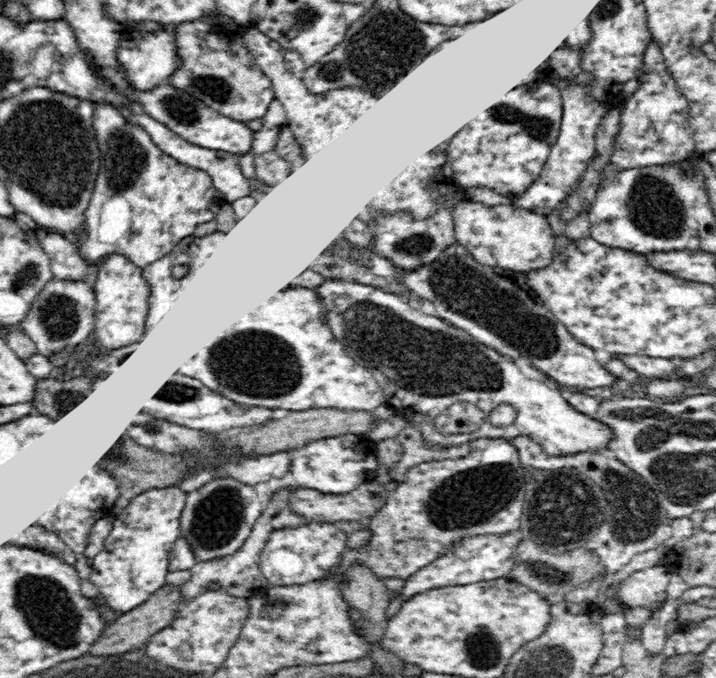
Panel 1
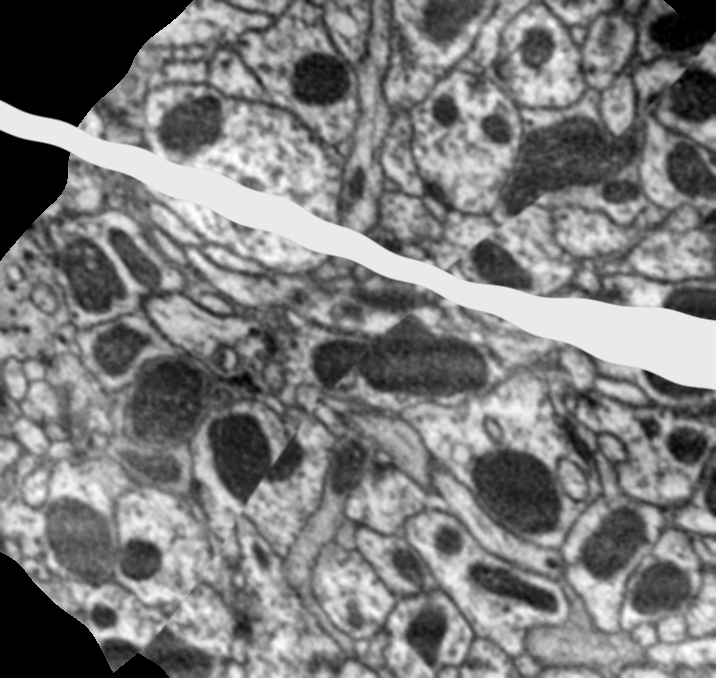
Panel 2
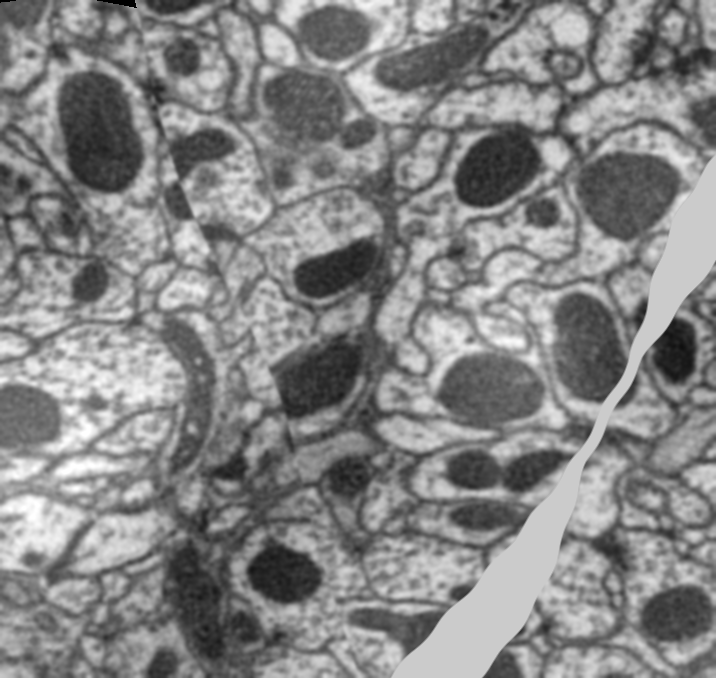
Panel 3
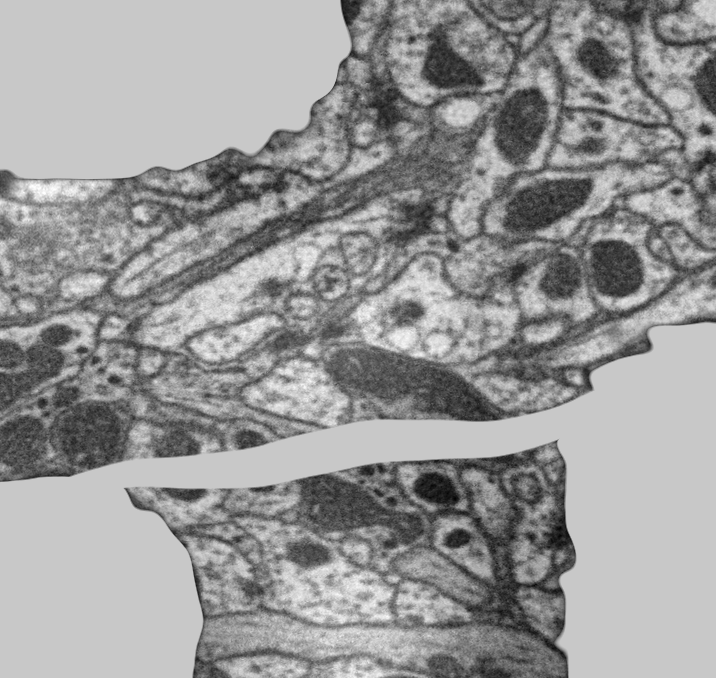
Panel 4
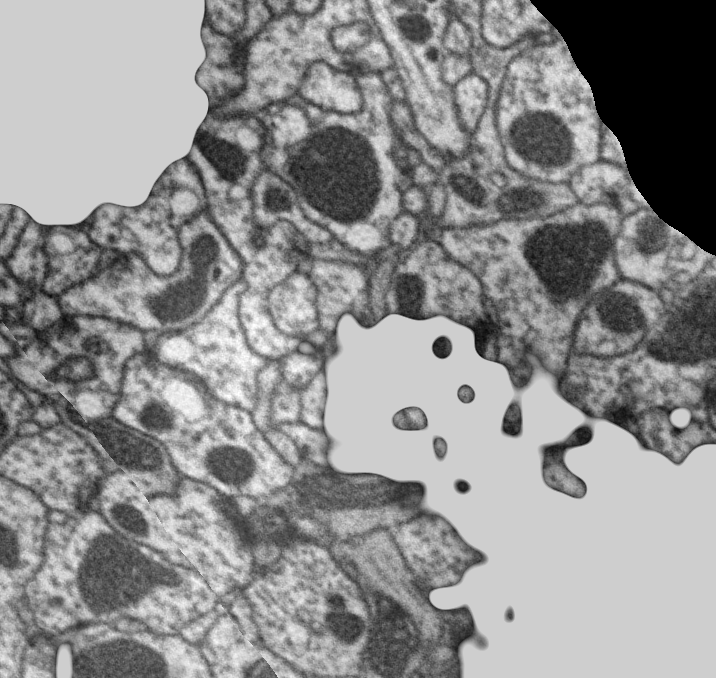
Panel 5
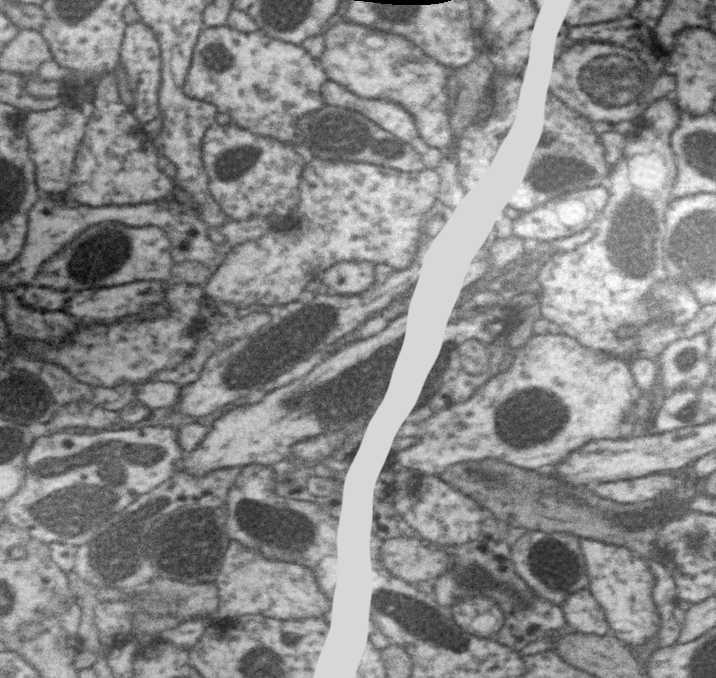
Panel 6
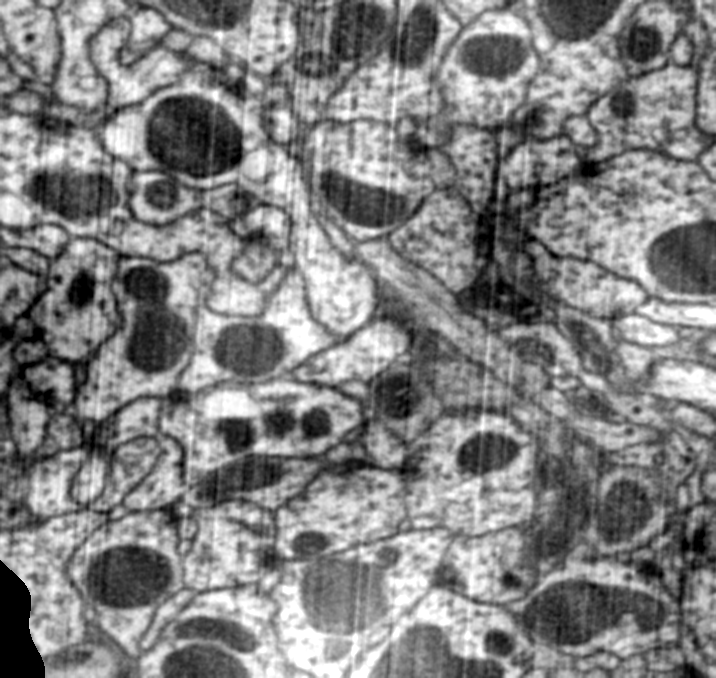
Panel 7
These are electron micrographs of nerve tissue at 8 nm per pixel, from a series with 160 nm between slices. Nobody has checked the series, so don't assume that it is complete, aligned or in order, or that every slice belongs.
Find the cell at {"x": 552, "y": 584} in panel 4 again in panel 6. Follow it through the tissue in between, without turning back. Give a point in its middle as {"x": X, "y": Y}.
{"x": 704, "y": 617}

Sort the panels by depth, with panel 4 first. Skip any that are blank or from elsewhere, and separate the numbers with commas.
4, 6, 1, 2, 3, 7, 5

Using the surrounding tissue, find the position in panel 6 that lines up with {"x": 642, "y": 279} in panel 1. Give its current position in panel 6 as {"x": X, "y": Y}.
{"x": 125, "y": 316}

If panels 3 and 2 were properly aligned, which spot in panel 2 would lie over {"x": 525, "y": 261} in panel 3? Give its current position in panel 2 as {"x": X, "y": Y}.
{"x": 633, "y": 459}

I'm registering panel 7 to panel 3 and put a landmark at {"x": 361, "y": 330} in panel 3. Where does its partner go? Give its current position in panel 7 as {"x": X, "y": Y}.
{"x": 361, "y": 264}

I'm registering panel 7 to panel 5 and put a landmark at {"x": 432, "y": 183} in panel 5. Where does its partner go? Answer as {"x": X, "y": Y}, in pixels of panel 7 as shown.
{"x": 269, "y": 83}

